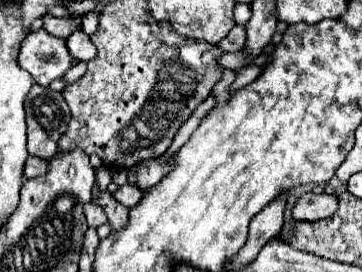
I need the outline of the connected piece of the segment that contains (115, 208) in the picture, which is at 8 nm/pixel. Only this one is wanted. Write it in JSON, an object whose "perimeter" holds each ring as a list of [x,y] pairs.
{"perimeter":[[[99,190],[97,196],[95,196],[95,202],[105,210],[107,218],[109,218],[109,224],[113,226],[113,230],[121,230],[125,224],[127,224],[127,208],[123,204],[119,204],[109,192],[105,190]]]}

